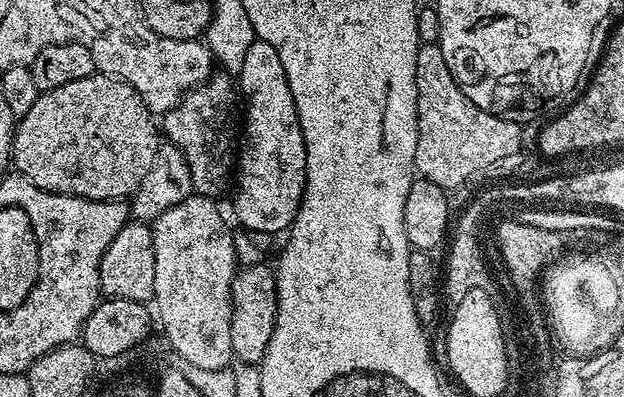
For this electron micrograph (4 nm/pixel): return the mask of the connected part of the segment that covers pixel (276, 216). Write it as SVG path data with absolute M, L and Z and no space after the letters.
M256 38L248 48L248 53L244 56L243 67L236 76L237 86L240 88L241 98L244 100L244 115L246 111L246 132L240 135L240 150L236 155L236 187L238 183L238 192L234 195L234 211L238 214L238 219L243 223L241 225L247 232L263 231L264 234L270 235L273 231L285 232L290 224L294 222L298 206L302 200L302 194L306 188L306 150L304 149L304 133L300 129L300 121L296 113L296 105L292 101L292 89L288 89L288 77L284 77L284 64L281 63L280 57L276 54L276 49L268 45L268 41Z

